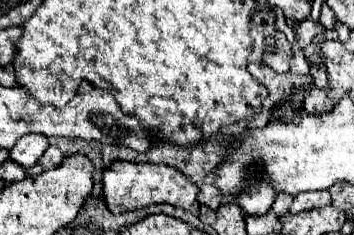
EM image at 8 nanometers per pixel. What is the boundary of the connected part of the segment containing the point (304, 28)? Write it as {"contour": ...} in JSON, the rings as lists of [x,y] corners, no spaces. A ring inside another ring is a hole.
{"contour":[[[305,19],[305,21],[301,21],[299,23],[299,27],[297,27],[297,43],[299,43],[299,47],[301,49],[305,49],[311,41],[313,41],[313,37],[315,35],[321,35],[321,33],[325,33],[325,27],[319,23],[319,21],[313,21],[313,19]]]}

